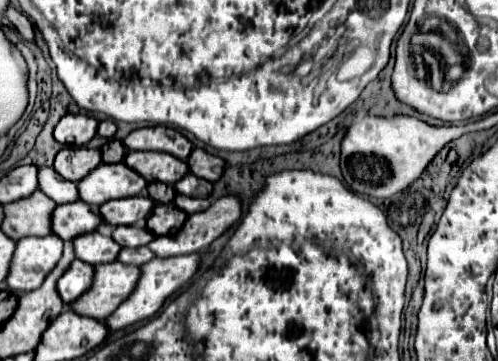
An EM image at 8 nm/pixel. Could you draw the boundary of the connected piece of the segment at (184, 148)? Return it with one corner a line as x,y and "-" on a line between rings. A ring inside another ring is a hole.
164,125
136,129
124,139
124,143
128,149
134,149
134,151
138,151
138,149
164,151
164,153
170,153
184,161
192,153
192,143
180,131
176,131
172,127
164,127

